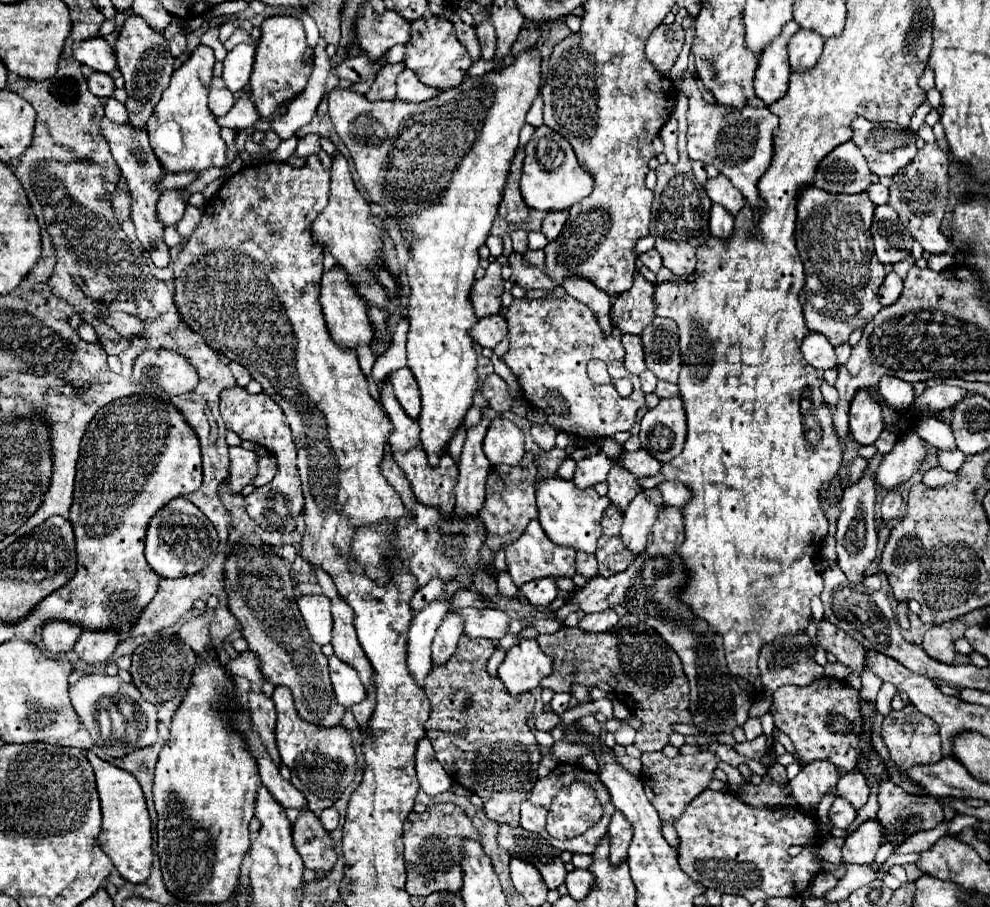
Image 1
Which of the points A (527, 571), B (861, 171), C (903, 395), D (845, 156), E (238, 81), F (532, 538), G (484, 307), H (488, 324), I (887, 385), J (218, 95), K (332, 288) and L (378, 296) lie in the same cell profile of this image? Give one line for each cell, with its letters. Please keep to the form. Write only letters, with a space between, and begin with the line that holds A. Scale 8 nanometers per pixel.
A F
B D
C I
E
G
H
J
K
L

